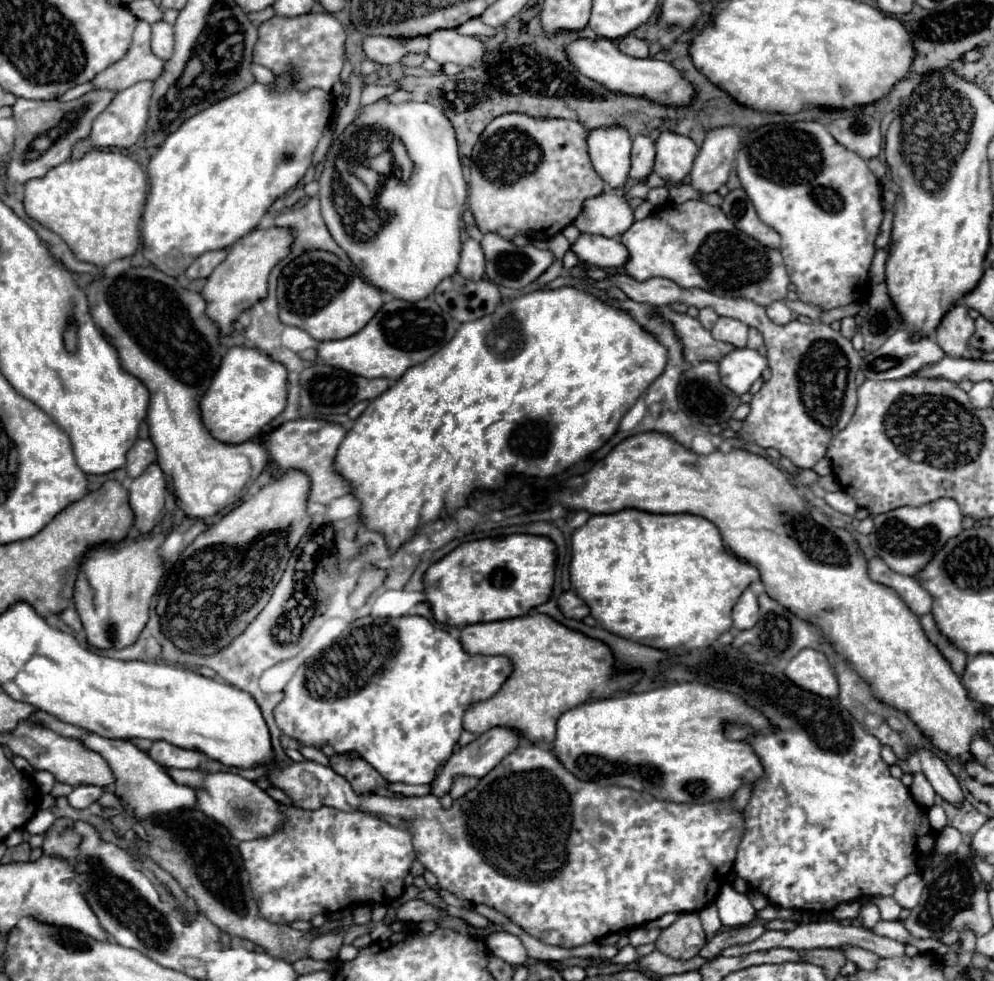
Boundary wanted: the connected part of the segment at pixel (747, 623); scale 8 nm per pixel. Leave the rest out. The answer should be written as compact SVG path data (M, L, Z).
M747 588L733 608L733 628L747 630L747 628L753 628L757 620L759 620L757 596Z

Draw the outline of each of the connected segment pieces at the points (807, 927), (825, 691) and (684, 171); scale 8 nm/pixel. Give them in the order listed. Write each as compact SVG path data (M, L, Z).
M835 920L829 922L801 922L795 926L795 930L791 932L773 932L773 930L765 930L763 936L759 936L755 942L749 944L739 944L739 946L731 946L727 950L723 950L723 956L743 956L743 954L751 954L757 950L769 950L769 948L795 948L795 950L811 950L811 948L839 948L843 944L853 944L853 946L861 946L865 950L875 952L879 958L891 958L891 956L901 956L905 952L903 944L891 938L881 938L877 934L873 934L867 928L857 928L857 926L841 926Z
M803 650L799 652L785 668L789 680L799 684L801 688L815 692L825 698L835 698L839 694L835 672L827 660L827 656L819 650Z
M661 132L655 140L655 150L653 172L659 174L667 184L679 184L691 172L699 146L687 136Z

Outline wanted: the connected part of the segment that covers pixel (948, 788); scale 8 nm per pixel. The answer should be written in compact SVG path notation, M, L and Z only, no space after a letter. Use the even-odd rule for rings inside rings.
M919 748L917 756L921 758L921 770L935 788L935 792L951 804L961 804L963 802L961 786L953 776L953 772L947 768L947 764L929 748Z

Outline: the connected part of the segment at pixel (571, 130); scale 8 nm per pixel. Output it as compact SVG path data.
M509 112L493 118L481 132L473 156L469 176L469 208L483 234L495 232L503 238L513 236L553 236L575 220L587 198L603 192L603 180L593 170L587 152L587 130L577 120L535 118L521 112Z

